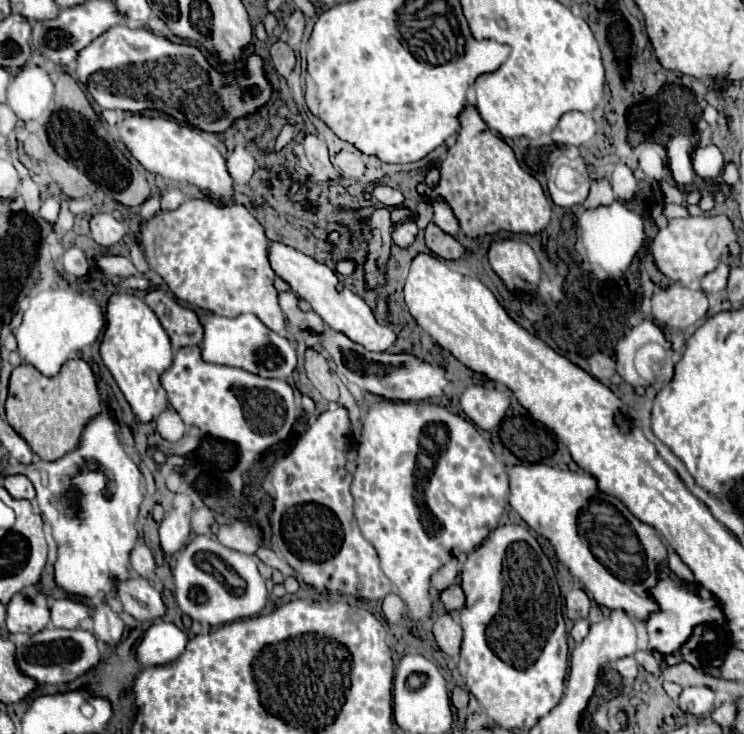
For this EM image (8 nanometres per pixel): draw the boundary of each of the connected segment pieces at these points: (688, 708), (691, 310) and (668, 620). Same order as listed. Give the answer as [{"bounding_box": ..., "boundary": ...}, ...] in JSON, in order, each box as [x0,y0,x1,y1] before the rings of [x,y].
[{"bounding_box":[680,687,714,715],"boundary":[[[688,687],[680,693],[680,709],[692,715],[706,715],[714,705],[714,691],[708,687]]]},{"bounding_box":[652,285,708,331],"boundary":[[[670,285],[652,295],[652,315],[662,327],[686,331],[686,327],[704,319],[706,313],[708,299],[700,289],[692,291],[680,285]]]},{"bounding_box":[646,569,724,657],"boundary":[[[668,569],[660,571],[658,583],[650,591],[652,597],[660,605],[660,613],[652,613],[650,619],[646,621],[646,631],[648,631],[648,641],[650,641],[652,651],[658,651],[662,657],[674,655],[680,651],[682,643],[688,641],[688,637],[692,635],[692,629],[696,625],[700,625],[700,623],[724,625],[724,615],[722,615],[722,609],[718,607],[716,599],[708,593],[696,593],[696,591],[698,591],[696,585],[692,587],[682,581],[676,581],[676,577]]]}]

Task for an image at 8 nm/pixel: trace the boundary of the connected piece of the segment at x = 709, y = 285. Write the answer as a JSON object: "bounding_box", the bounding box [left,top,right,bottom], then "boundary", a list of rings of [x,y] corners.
{"bounding_box":[702,263,728,293],"boundary":[[[720,263],[720,267],[716,267],[716,271],[708,273],[702,277],[702,291],[708,293],[718,293],[726,289],[726,281],[728,281],[728,265]]]}

